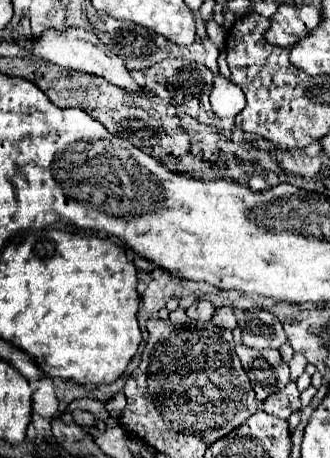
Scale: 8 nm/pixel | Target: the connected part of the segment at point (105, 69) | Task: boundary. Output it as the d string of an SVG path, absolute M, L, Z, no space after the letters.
M70 28L70 32L48 32L46 36L40 36L38 40L32 42L30 52L34 56L44 58L46 62L58 64L62 68L72 68L78 72L86 72L86 74L94 74L104 78L110 84L120 86L122 90L128 90L136 96L144 96L146 90L142 86L136 84L136 80L130 76L130 70L124 66L124 60L120 56L114 56L104 44L102 40L98 40L94 34L82 30L82 28Z

